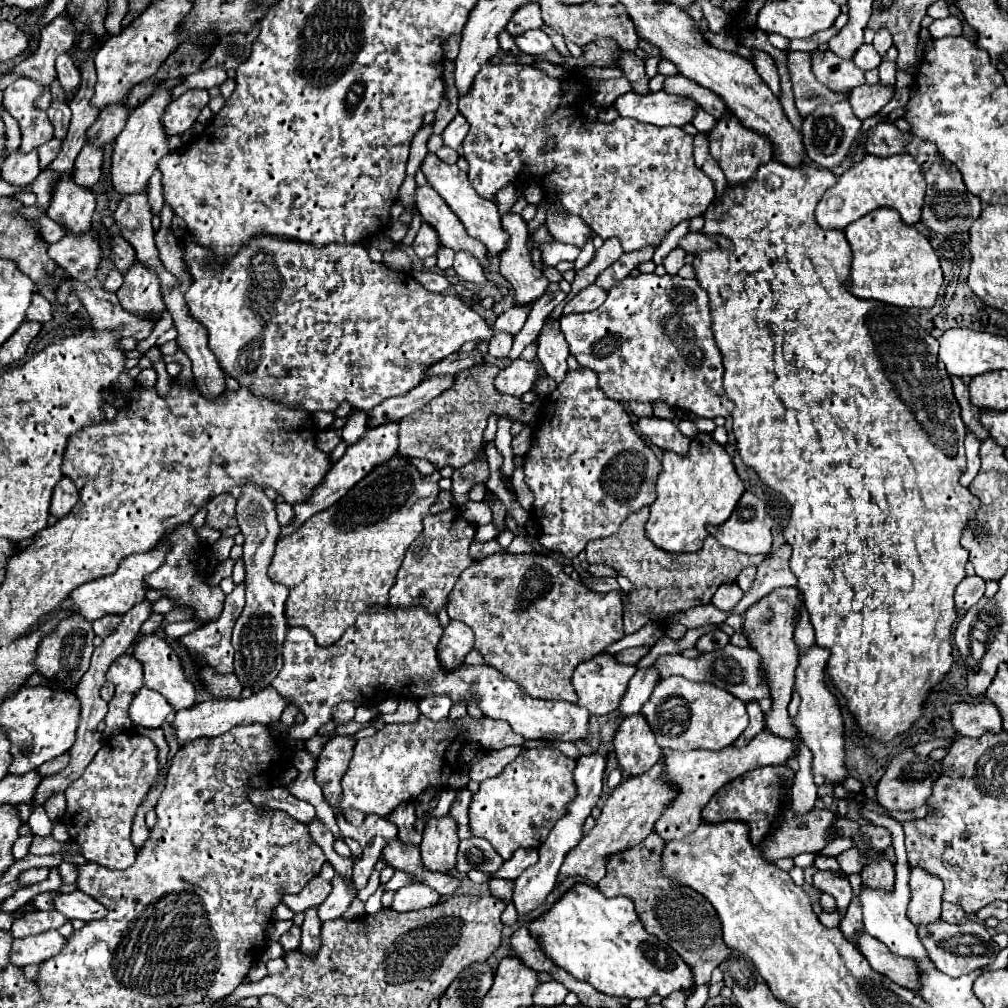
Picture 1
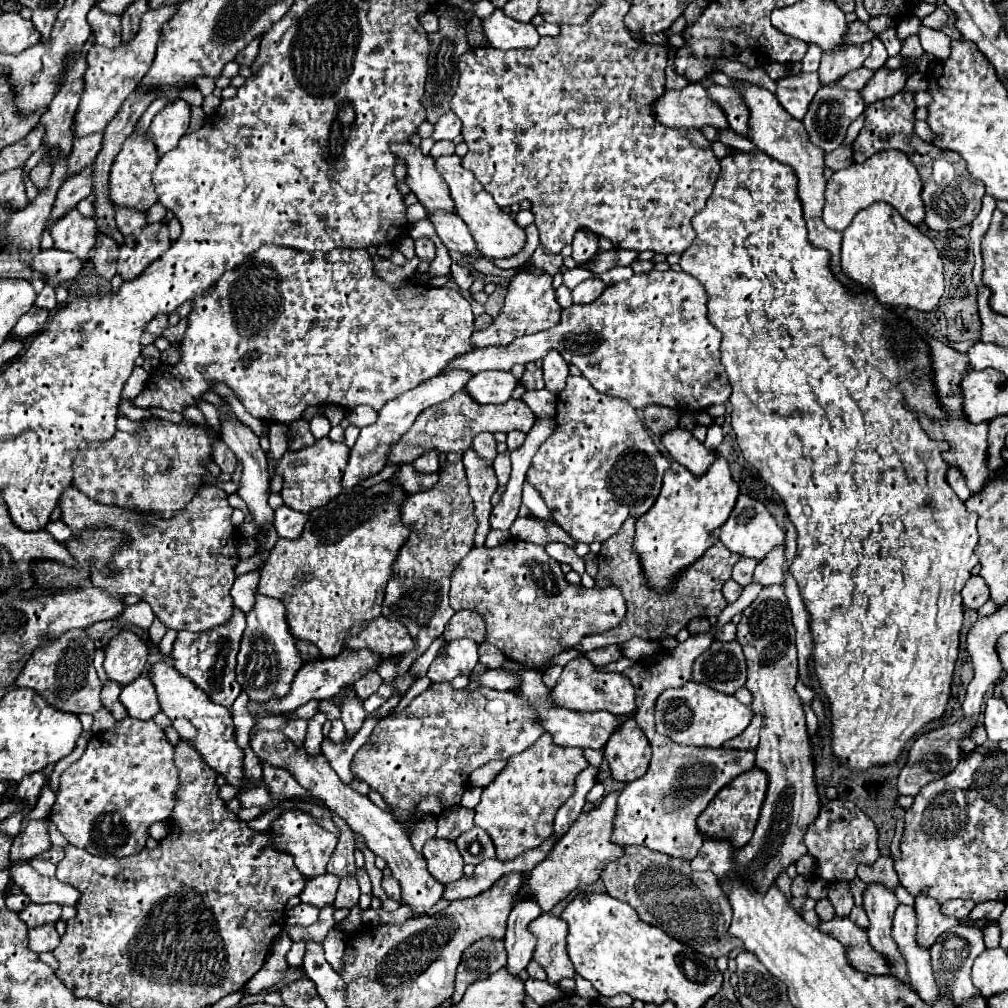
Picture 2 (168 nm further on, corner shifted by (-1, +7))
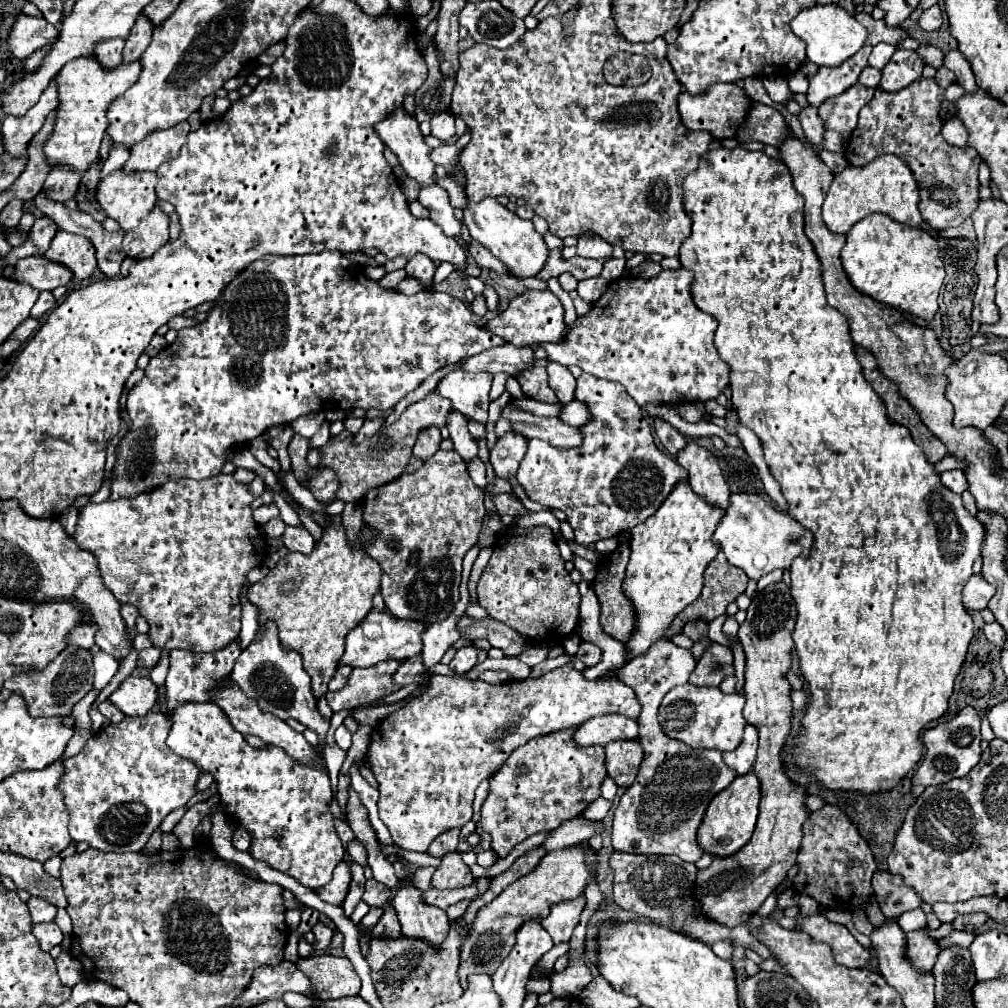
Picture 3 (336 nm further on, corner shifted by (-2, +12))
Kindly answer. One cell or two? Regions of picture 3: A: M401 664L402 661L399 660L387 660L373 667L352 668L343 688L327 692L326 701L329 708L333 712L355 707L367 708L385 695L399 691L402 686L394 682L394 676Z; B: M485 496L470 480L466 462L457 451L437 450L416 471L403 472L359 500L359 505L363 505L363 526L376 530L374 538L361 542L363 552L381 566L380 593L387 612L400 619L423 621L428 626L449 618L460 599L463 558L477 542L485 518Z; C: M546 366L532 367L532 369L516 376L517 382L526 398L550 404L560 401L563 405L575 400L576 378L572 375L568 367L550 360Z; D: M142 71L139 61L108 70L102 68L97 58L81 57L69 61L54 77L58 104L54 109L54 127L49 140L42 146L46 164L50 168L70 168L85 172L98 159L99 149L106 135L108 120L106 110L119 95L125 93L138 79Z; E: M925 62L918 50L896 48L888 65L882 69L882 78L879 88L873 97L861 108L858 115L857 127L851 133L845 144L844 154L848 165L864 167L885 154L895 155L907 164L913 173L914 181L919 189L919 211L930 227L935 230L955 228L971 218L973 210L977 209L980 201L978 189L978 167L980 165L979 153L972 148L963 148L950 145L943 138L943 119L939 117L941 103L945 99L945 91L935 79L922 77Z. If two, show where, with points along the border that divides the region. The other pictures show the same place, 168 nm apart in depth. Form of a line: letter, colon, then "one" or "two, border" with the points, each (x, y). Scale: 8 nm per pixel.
A: one
B: one
C: two, border (546, 367), (547, 382), (558, 400)
D: one
E: two, border (921, 77), (893, 92), (878, 88)

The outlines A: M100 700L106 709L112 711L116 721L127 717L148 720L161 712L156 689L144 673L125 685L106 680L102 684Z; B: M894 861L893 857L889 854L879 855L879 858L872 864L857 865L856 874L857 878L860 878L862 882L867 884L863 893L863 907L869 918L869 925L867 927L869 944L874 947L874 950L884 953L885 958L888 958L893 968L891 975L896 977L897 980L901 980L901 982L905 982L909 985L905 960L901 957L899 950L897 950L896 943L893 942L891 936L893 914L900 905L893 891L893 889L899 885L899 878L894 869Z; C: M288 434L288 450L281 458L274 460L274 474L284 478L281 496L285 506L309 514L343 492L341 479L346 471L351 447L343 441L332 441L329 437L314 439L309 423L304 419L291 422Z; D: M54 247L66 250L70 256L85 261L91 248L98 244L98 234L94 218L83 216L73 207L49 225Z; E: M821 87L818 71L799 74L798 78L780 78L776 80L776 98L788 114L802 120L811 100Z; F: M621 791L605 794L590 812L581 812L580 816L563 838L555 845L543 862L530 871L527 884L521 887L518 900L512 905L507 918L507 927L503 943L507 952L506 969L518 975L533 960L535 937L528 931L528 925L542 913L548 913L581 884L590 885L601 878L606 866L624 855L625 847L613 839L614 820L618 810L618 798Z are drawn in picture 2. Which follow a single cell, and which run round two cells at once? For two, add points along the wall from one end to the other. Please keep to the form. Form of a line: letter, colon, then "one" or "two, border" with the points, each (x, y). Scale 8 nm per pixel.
A: two, border (123, 685), (118, 699), (129, 716)
B: two, border (867, 885), (870, 882), (879, 881), (892, 889)
C: two, border (315, 440), (309, 445), (300, 446), (297, 449), (288, 449)
D: one
E: one
F: two, border (518, 897), (525, 894), (530, 895), (538, 903), (542, 912)

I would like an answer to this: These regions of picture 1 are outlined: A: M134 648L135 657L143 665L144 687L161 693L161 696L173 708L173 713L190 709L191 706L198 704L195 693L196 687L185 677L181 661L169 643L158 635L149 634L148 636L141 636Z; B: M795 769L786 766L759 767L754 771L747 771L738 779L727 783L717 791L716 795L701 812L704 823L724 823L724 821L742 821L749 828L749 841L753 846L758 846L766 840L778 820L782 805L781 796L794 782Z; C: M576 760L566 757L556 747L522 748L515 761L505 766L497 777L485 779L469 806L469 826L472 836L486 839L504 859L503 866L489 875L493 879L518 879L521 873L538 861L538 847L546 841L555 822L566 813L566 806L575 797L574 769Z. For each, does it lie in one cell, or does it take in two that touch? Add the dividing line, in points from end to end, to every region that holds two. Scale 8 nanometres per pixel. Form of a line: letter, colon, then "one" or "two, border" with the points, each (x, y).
A: one
B: one
C: two, border (537, 849), (520, 847), (504, 861)

